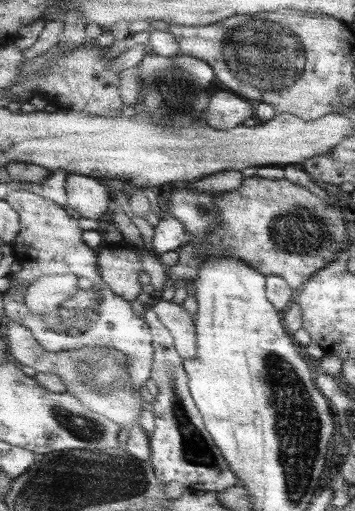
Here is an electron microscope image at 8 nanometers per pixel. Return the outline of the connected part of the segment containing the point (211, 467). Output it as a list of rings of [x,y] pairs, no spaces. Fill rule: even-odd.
[[[148,309],[144,315],[146,323],[152,327],[154,335],[154,369],[152,379],[158,385],[158,395],[154,399],[154,413],[156,413],[156,431],[152,433],[152,465],[158,473],[158,477],[166,483],[178,481],[186,485],[190,491],[214,491],[222,493],[232,487],[240,485],[240,477],[236,471],[232,471],[230,463],[226,461],[224,451],[216,445],[214,437],[210,435],[202,411],[198,409],[192,391],[190,381],[184,371],[184,359],[178,355],[176,339],[170,327],[162,323],[160,315],[154,309]]]

